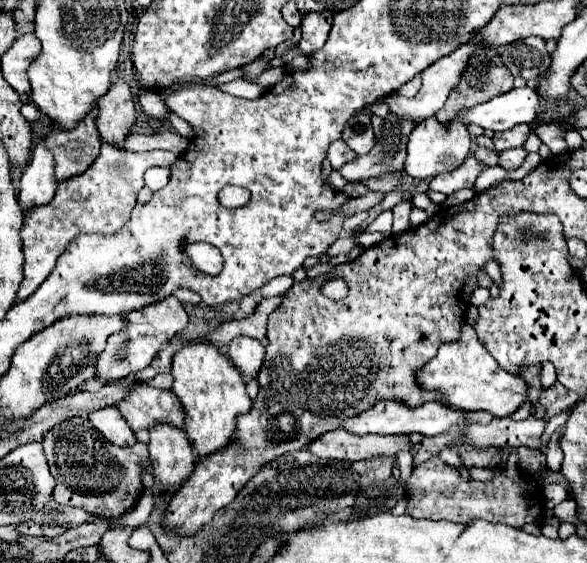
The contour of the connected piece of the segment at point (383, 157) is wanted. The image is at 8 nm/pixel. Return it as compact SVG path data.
M391 112L385 118L371 116L371 120L373 120L375 132L379 132L379 142L371 148L369 154L357 156L355 160L351 160L343 168L339 168L339 172L349 182L361 182L365 178L373 178L373 176L381 176L381 174L387 174L387 172L403 170L405 156L407 156L407 140L409 140L411 130L415 128L415 122L407 122L407 118L395 118L395 114L391 114Z

